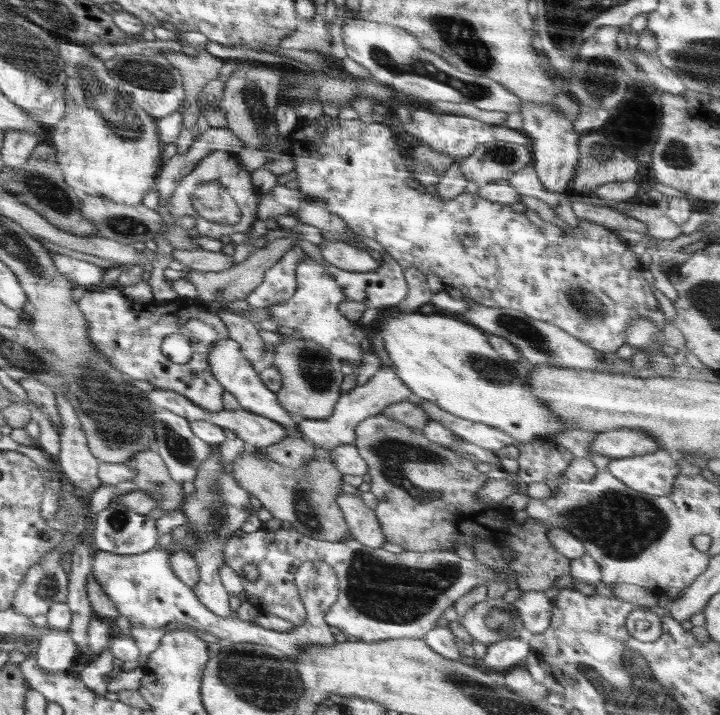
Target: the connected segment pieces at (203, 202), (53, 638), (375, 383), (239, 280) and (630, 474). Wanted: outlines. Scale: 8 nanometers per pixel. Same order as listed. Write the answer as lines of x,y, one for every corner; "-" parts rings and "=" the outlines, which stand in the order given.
218,182
202,183
192,197
196,212
206,220
223,225
236,224
241,210
230,195
231,190
=
46,630
38,641
39,650
34,653
34,660
47,673
66,671
80,652
68,630
=
394,366
381,367
364,386
356,386
344,392
338,398
332,416
324,420
300,419
298,431
303,439
310,439
316,447
334,449
344,444
353,444
356,438
354,430
362,420
379,415
386,406
400,403
413,396
412,390
403,384
394,372
=
294,237
274,239
272,242
268,242
263,248
253,251
243,263
236,263
228,270
216,272
188,271
185,279
194,284
199,294
199,299
210,306
218,307
224,302
246,299
255,288
260,286
265,272
270,270
282,256
296,246
295,242
296,239
=
656,450
652,454
612,459
607,471
641,494
661,497
672,492
680,467
670,452

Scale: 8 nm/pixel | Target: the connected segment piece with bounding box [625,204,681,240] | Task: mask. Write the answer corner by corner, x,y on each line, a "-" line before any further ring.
634,205
625,214
645,222
649,234
655,239
668,240
681,234
679,224
672,222
663,210
657,209
656,205

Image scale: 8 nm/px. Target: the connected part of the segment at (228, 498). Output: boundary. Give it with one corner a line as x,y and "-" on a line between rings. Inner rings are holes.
214,445
212,458
206,459
198,467
198,474
193,480
194,493
185,495
186,503
180,511
186,515
186,524
190,524
187,535
194,536
197,540
197,545
191,552
193,552
192,558
198,565
199,582
192,589
208,610
218,616
228,617
231,615
228,604
229,594
220,581
218,570
222,564
225,564
226,541
241,532
242,525
250,515
254,514
254,510
251,509
251,494
237,483
233,475
232,463
221,465
218,448
218,445

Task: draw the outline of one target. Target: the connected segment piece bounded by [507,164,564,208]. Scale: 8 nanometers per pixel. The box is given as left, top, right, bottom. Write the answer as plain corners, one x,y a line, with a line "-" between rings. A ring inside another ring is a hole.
532,164
526,165
518,170
507,180
522,196
535,196
538,200
546,202
552,208
556,208
558,202
564,198
564,192
546,190
546,187
538,179
535,168

